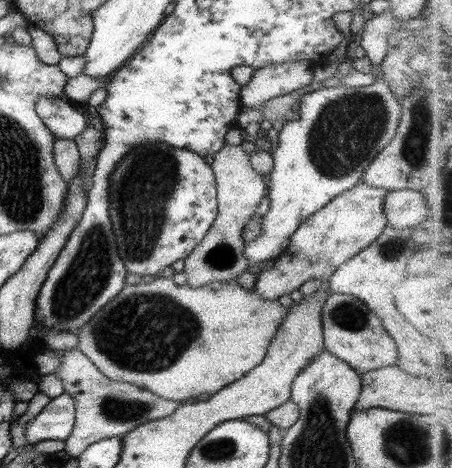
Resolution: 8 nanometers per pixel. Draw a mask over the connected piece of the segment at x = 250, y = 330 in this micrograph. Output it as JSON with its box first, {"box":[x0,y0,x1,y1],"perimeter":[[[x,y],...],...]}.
{"box":[77,278,290,400],"perimeter":[[[159,278],[149,284],[125,285],[123,290],[110,300],[83,328],[77,330],[79,337],[78,349],[102,372],[107,378],[119,382],[128,382],[137,387],[142,387],[161,398],[167,400],[189,400],[199,394],[213,394],[219,392],[224,386],[243,378],[252,368],[258,367],[267,354],[271,340],[274,339],[279,325],[290,307],[284,307],[278,300],[265,300],[257,296],[254,291],[245,290],[235,282],[213,281],[199,288],[191,288],[189,285],[177,285],[172,279]]]}

